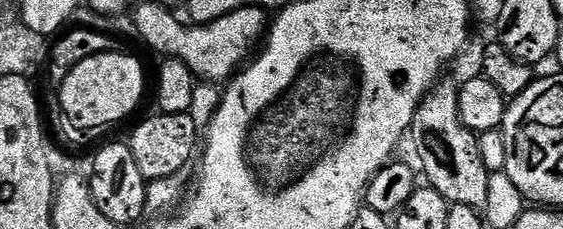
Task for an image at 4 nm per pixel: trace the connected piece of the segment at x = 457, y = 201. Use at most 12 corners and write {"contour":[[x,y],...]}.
{"contour":[[447,80],[418,107],[429,189],[455,206],[488,204],[491,171]]}

